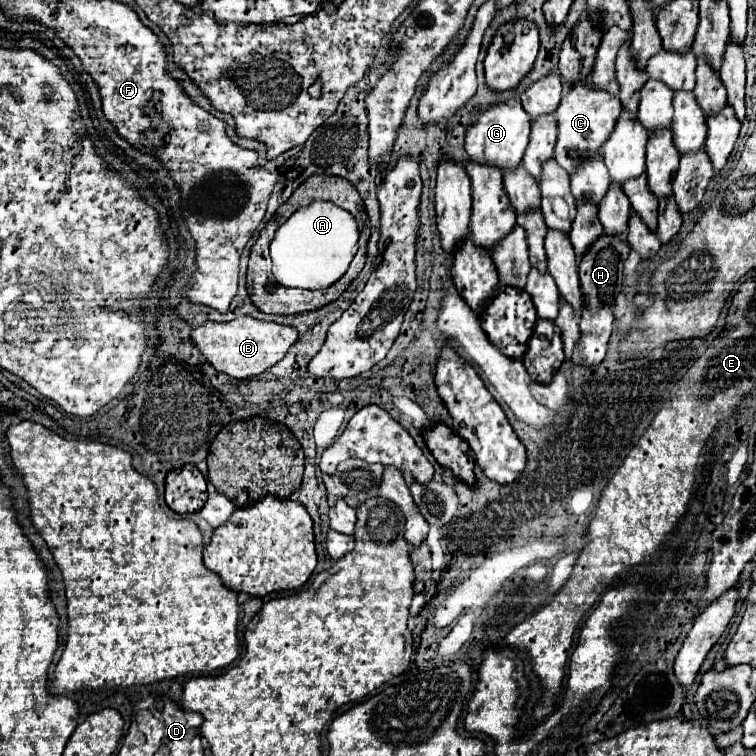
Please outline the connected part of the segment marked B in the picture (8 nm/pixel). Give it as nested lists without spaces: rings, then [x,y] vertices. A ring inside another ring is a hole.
[[[250,315],[236,317],[226,323],[206,321],[192,331],[192,341],[206,355],[206,359],[218,371],[236,379],[248,379],[264,373],[286,355],[286,351],[296,343],[296,339],[298,339],[298,331],[294,327],[280,325],[274,321],[258,321]]]

